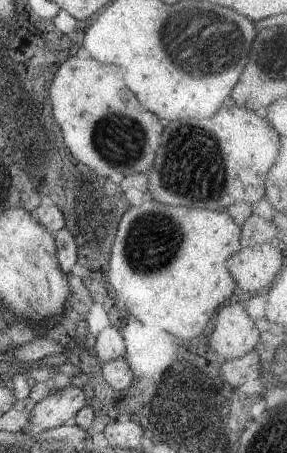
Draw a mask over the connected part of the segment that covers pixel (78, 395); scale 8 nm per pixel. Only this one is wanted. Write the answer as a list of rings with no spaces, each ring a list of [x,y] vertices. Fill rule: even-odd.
[[[65,386],[32,406],[30,420],[34,431],[42,432],[73,422],[85,405],[85,393],[79,387]]]

